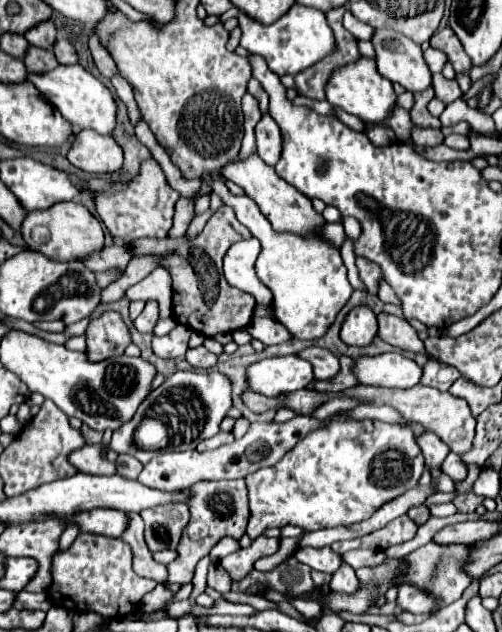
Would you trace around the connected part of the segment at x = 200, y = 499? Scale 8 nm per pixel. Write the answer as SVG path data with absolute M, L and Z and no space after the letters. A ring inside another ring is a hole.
M207 480L207 482L197 482L191 488L191 520L183 530L183 538L177 546L177 560L167 566L169 570L169 582L175 584L187 584L193 580L193 570L199 558L209 554L209 550L223 538L223 536L233 536L241 538L249 520L249 504L247 504L247 488L245 480Z

